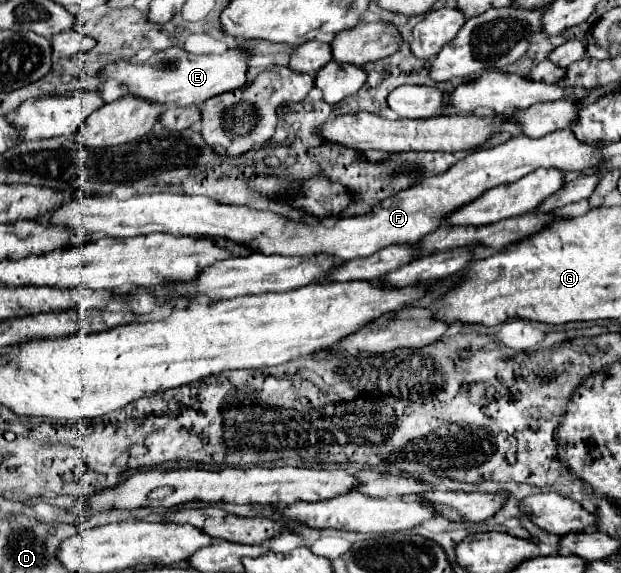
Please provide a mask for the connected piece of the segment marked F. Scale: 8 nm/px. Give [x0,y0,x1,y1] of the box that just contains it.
[46,129,602,261]

